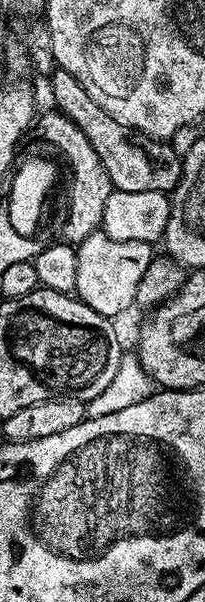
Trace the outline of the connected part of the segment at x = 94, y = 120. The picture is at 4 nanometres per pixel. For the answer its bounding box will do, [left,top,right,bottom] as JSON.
[50,67,182,194]

